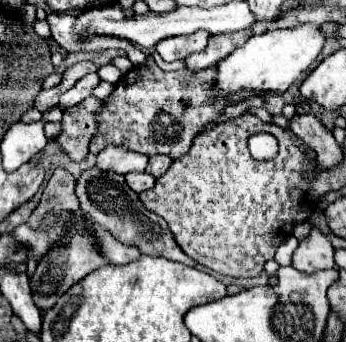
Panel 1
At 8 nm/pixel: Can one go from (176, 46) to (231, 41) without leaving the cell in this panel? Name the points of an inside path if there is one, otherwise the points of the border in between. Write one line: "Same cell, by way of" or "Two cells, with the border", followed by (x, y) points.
Two cells, with the border (183, 60), (187, 59), (189, 56), (192, 56), (195, 52), (203, 51), (207, 47), (209, 38), (212, 38), (213, 36)

